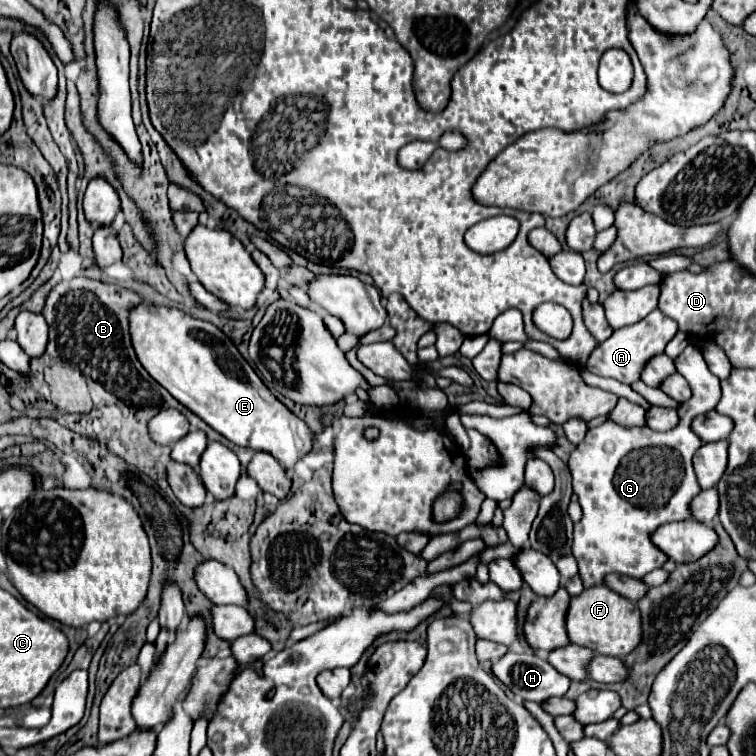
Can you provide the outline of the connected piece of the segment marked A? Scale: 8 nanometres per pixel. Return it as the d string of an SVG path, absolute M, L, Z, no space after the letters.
M654 310L644 320L636 322L632 326L616 330L606 342L598 344L594 348L594 352L590 354L590 358L586 362L586 368L592 374L608 376L608 378L616 378L616 380L620 380L624 384L632 384L632 382L636 382L640 378L640 370L642 370L644 362L648 362L648 358L664 352L666 344L672 340L672 336L676 332L678 332L676 322L672 322L672 318L664 316L660 310Z

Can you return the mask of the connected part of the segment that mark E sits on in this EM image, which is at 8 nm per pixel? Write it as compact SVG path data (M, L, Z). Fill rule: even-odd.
M140 304L130 312L130 334L132 334L136 356L140 358L142 366L148 370L148 374L160 386L164 386L180 404L184 404L198 418L202 418L210 428L214 428L218 434L222 434L236 446L268 452L286 470L292 470L296 466L296 462L312 450L314 432L310 430L310 426L304 420L300 420L298 416L294 416L266 388L266 384L258 378L258 374L252 370L252 366L242 358L242 354L238 352L234 342L214 324L196 320L178 308Z

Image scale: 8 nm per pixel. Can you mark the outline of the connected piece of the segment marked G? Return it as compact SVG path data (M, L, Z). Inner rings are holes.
M688 344L684 348L684 352L674 360L676 362L676 370L690 382L692 388L692 398L682 402L676 410L678 410L678 424L668 430L668 432L654 432L650 428L642 428L642 426L620 426L614 420L606 420L596 428L590 428L584 442L580 442L576 446L576 450L570 454L568 460L568 468L572 474L572 488L574 494L578 494L580 498L580 506L582 506L582 517L580 523L574 524L572 554L578 560L578 568L584 580L584 588L588 586L596 586L602 584L606 574L626 574L632 578L642 578L644 574L660 568L668 558L664 552L656 550L650 542L650 534L666 522L674 522L674 520L686 520L690 518L688 512L688 504L690 500L702 490L694 468L692 468L692 456L698 450L698 446L702 446L700 438L696 438L696 434L692 434L690 422L696 414L706 414L708 410L716 408L716 402L720 400L720 380L708 370L704 358L702 358L702 350L696 344ZM602 498L608 498L606 502L606 510L602 506Z

